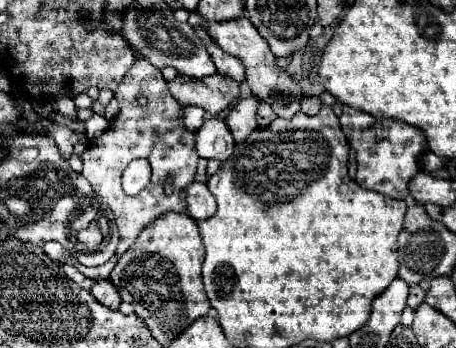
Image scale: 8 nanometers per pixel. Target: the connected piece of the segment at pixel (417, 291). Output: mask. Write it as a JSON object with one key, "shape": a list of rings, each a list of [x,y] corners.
{"shape":[[[413,285],[411,291],[409,291],[409,299],[407,299],[407,305],[411,309],[417,309],[417,305],[421,305],[425,299],[425,291],[419,287],[419,285]]]}

